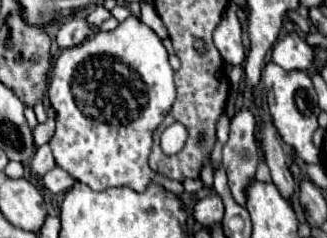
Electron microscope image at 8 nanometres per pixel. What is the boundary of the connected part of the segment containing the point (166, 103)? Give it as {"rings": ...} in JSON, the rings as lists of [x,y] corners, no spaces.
{"rings":[[[133,16],[111,32],[95,32],[79,46],[63,50],[47,90],[57,112],[57,130],[49,142],[57,166],[97,192],[113,186],[145,192],[149,184],[157,184],[181,196],[181,182],[157,176],[147,164],[153,132],[175,102],[173,68],[167,56],[159,36]]]}

